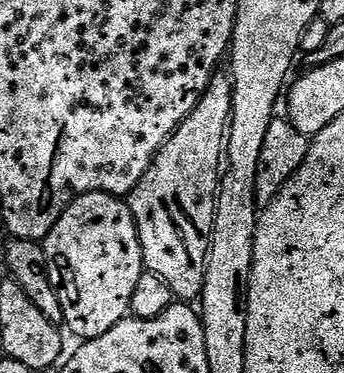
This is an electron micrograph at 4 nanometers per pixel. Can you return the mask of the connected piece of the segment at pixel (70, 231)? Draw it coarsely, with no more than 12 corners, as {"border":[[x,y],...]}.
{"border":[[83,194],[42,239],[62,325],[128,317],[145,273],[124,199]]}

